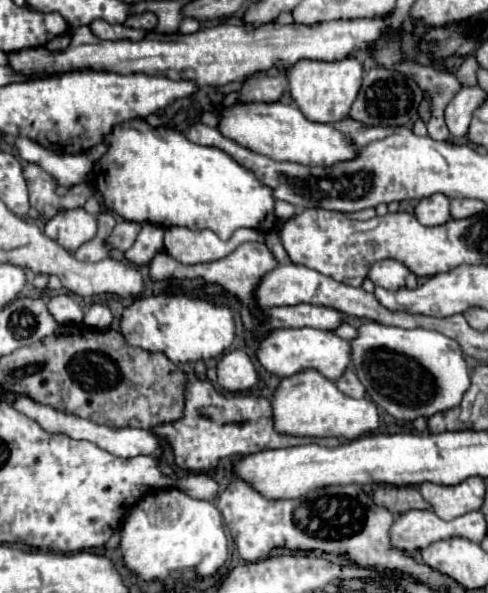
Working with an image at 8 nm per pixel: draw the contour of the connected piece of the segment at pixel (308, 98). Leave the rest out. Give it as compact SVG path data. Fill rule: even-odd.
M298 61L286 71L290 97L308 121L336 123L342 121L356 101L362 83L362 61Z

